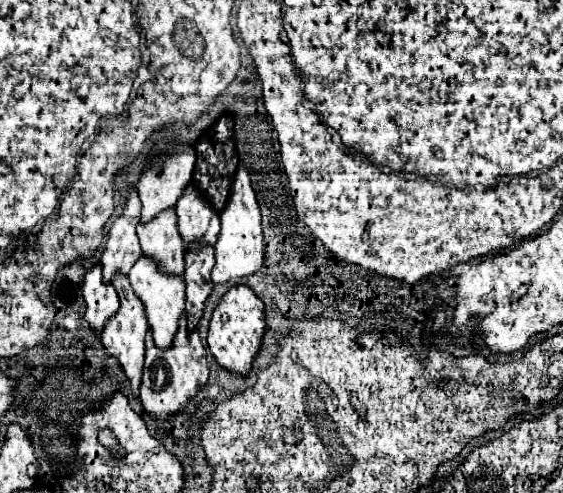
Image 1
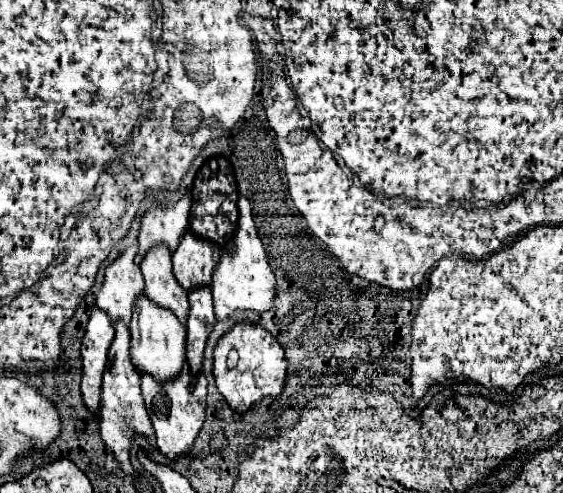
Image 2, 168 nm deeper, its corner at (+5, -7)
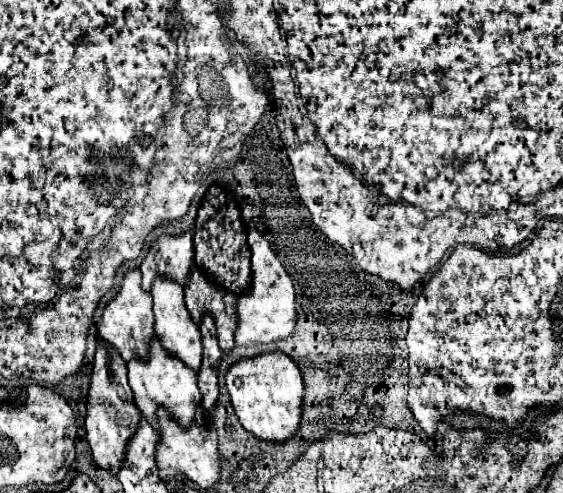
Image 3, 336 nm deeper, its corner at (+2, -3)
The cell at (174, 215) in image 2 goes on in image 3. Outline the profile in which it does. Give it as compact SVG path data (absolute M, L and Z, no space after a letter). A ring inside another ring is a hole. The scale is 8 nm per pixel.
M186 230L176 236L162 234L160 238L152 240L152 246L140 264L144 290L150 290L150 284L156 276L168 276L184 284L184 276L188 276L188 268L194 260L192 234L192 230Z

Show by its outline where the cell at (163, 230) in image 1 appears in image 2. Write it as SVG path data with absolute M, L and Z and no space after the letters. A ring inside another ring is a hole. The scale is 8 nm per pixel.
M163 246L153 248L145 256L145 260L141 262L141 272L145 278L145 294L153 304L171 310L185 326L185 320L189 316L187 292L177 284L177 280L173 280L169 260L171 252L169 248Z

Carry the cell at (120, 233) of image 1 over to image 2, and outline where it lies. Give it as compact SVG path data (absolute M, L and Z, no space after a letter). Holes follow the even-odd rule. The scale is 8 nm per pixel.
M127 250L111 266L107 266L105 282L95 300L97 308L109 316L113 326L117 324L117 320L129 326L135 300L143 294L145 288L143 274L135 264L135 254L135 250Z

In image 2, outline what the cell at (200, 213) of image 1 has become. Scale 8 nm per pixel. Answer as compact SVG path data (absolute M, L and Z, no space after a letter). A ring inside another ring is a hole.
M187 232L179 248L173 252L173 274L187 292L193 288L209 286L213 268L217 266L219 258L219 244L201 240L195 234Z

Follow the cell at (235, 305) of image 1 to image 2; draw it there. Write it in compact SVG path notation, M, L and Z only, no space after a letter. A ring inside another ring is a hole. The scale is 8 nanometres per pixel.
M237 324L227 332L215 348L213 376L219 392L227 400L229 408L245 414L263 398L277 398L283 392L287 378L287 358L279 342L257 324Z

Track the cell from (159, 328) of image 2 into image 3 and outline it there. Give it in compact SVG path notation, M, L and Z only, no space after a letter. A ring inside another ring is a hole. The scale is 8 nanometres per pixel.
M154 334L148 342L148 358L132 358L128 364L128 382L134 392L134 402L148 416L148 422L158 430L156 422L156 406L164 406L172 410L172 416L176 416L178 424L188 426L194 418L196 406L200 404L200 390L196 386L196 372L188 368L184 362L180 362L176 356L168 354L160 342L160 338Z

